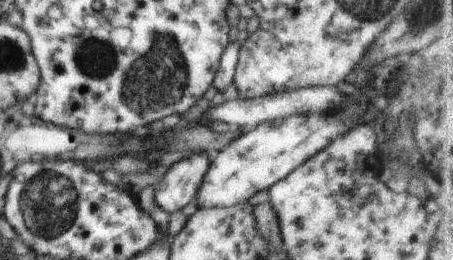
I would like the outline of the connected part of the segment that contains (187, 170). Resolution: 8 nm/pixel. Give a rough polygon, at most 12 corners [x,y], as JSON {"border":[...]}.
{"border":[[191,152],[155,186],[157,204],[170,214],[197,195],[211,159]]}

